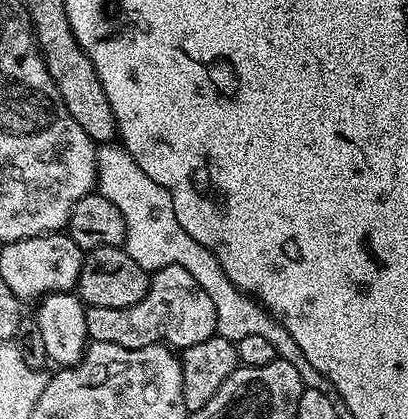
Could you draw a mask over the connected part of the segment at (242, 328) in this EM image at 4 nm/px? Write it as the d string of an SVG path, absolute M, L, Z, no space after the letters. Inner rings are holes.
M97 146L96 187L99 194L106 196L124 214L126 237L122 247L142 269L151 273L166 265L182 265L182 269L186 269L186 273L190 273L190 277L194 277L194 281L198 281L198 285L202 285L202 289L210 293L210 301L214 301L217 335L226 337L233 343L242 341L242 337L266 337L266 341L270 341L270 345L274 346L277 358L289 361L298 371L304 387L318 389L327 395L333 394L328 379L322 377L322 373L307 361L302 349L294 345L294 339L290 333L286 333L284 326L252 296L238 290L226 277L215 253L194 241L194 237L190 237L190 233L182 229L174 213L172 194L148 176L123 146Z

